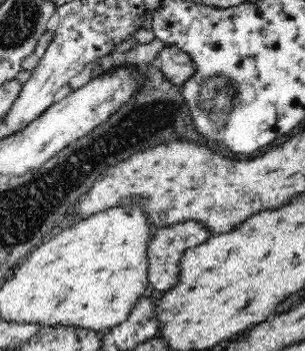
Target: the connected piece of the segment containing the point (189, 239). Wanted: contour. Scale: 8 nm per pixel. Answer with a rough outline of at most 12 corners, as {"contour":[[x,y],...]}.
{"contour":[[194,221],[156,231],[146,247],[148,286],[178,281],[180,255],[204,243]]}

